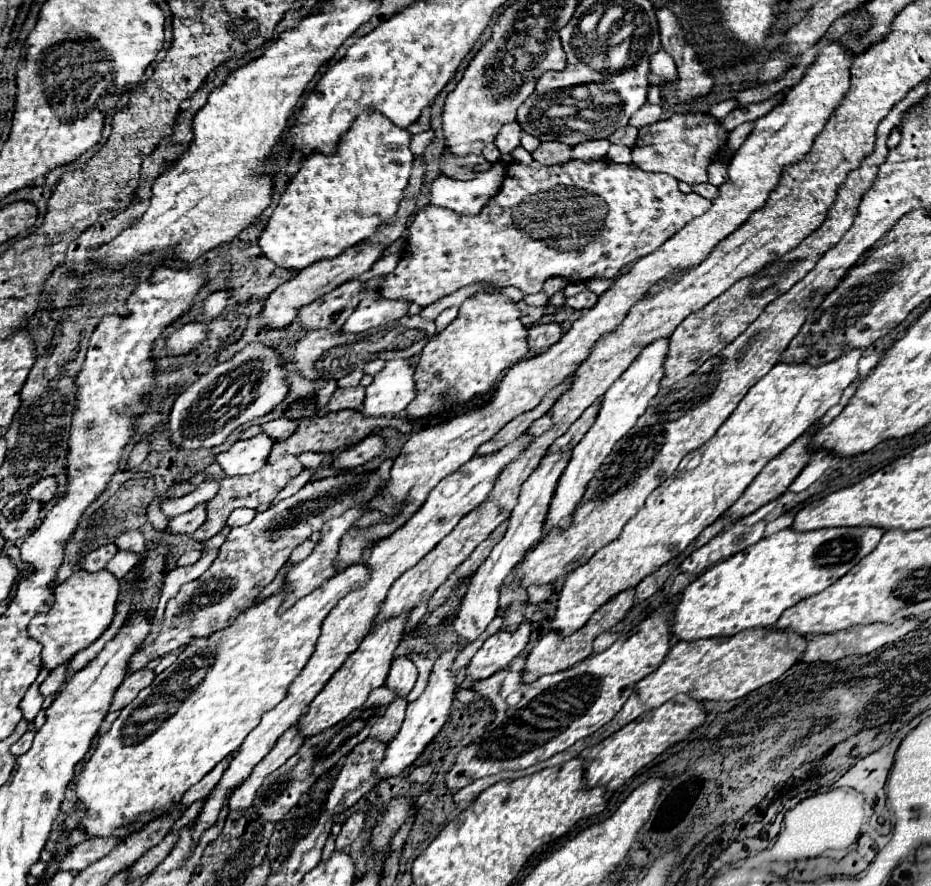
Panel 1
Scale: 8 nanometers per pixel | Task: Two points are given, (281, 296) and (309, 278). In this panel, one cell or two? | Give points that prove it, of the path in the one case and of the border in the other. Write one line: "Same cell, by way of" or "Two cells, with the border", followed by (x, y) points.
Same cell, by way of (292, 286)

